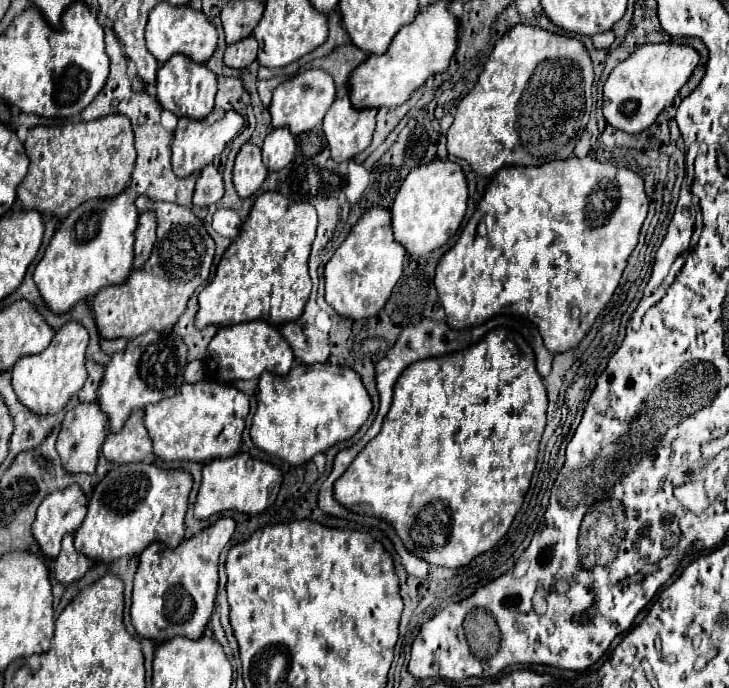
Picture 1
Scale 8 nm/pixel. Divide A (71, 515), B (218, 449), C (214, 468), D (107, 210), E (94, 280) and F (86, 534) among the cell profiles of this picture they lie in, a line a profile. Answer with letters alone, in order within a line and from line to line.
A
B
C
D E
F

